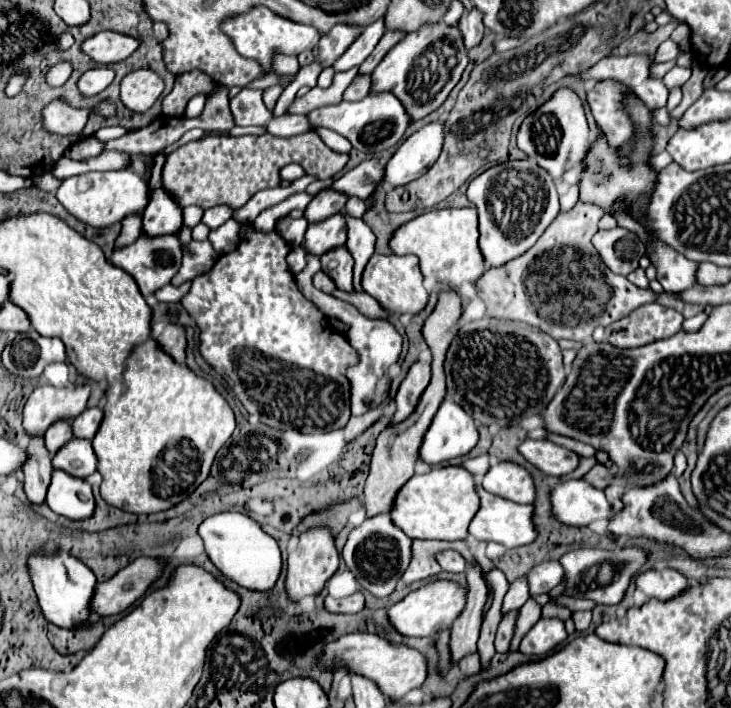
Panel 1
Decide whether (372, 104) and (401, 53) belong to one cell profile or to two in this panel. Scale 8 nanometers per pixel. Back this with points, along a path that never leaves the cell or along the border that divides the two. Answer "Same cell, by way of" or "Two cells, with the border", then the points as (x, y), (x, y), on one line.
Two cells, with the border (371, 94), (390, 91), (404, 105), (404, 110), (407, 110), (407, 113), (411, 116), (412, 122)

